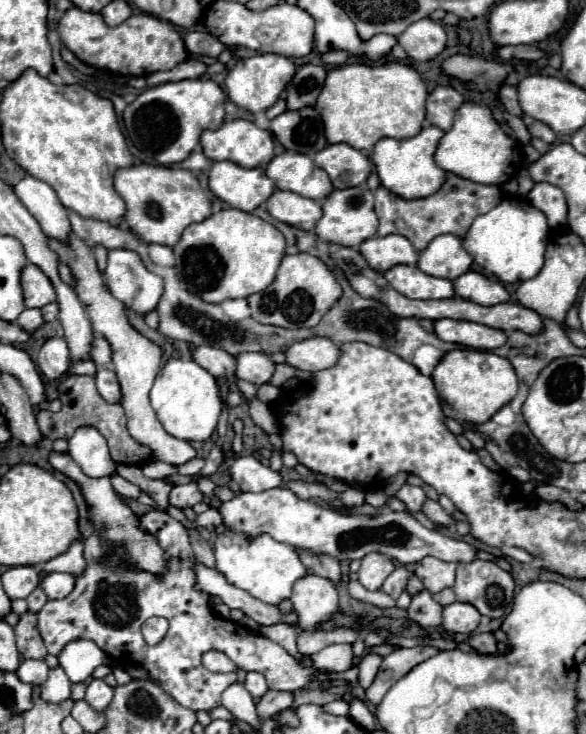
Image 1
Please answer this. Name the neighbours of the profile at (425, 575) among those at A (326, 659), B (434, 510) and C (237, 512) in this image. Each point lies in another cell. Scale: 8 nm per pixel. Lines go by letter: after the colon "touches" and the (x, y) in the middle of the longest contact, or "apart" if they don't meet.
A: apart
B: apart
C: touches (435, 558)

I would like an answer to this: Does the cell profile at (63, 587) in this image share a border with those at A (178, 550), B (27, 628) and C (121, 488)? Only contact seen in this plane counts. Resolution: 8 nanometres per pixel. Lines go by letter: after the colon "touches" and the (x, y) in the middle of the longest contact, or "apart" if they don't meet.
A: touches (67, 595)
B: apart
C: apart

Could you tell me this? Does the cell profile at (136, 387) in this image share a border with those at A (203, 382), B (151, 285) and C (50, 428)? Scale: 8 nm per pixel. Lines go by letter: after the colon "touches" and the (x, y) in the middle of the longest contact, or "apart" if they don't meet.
A: touches (156, 414)
B: touches (112, 294)
C: touches (131, 435)

